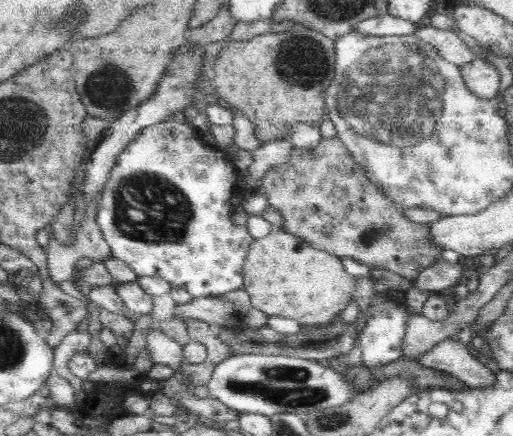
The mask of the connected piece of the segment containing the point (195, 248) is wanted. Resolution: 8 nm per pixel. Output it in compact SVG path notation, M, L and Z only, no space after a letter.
M166 121L157 123L150 127L145 127L137 135L137 138L127 144L125 149L118 155L116 164L112 167L110 177L104 185L101 194L100 203L98 204L96 220L101 228L101 234L111 250L111 256L124 261L136 275L146 275L149 277L158 277L172 283L173 286L185 288L194 298L209 297L213 295L223 295L235 289L244 287L244 263L247 257L249 246L253 243L253 236L245 223L242 225L235 224L231 219L233 207L239 203L239 199L245 197L248 187L245 185L246 180L243 175L235 168L232 159L227 151L218 147L209 147L205 145L195 133L191 123L176 123L175 121Z

